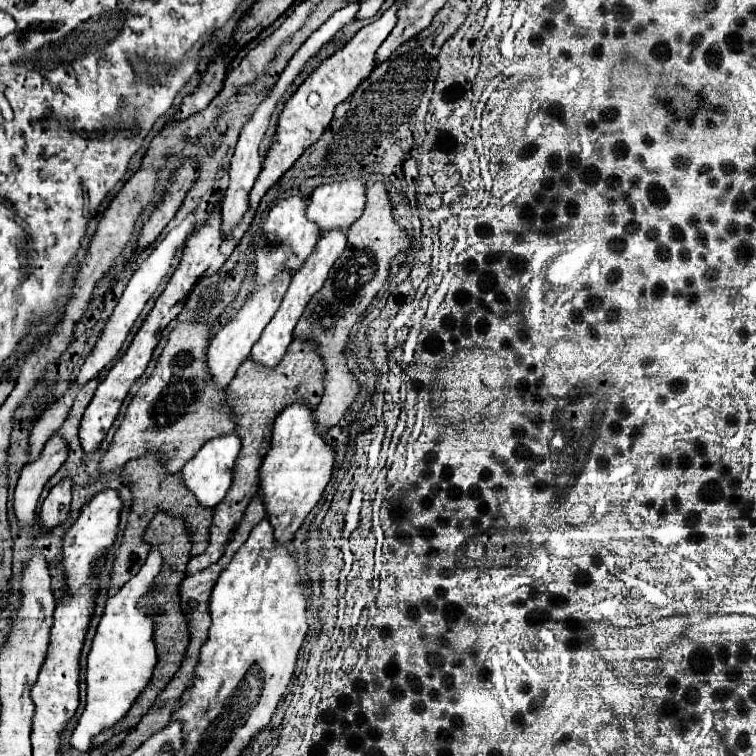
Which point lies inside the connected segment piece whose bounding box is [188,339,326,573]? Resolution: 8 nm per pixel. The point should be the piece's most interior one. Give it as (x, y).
(257, 393)

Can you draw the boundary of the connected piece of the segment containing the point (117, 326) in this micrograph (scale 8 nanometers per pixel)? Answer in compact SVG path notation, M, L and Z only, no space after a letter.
M192 211L176 229L172 229L172 231L156 245L156 249L150 253L150 257L136 269L136 273L132 275L128 287L124 289L124 293L122 293L122 297L120 297L120 301L118 301L114 313L110 315L110 319L108 319L108 323L106 323L106 329L104 329L102 337L98 339L96 347L94 347L92 353L88 355L86 363L82 365L82 369L80 369L80 373L78 373L78 379L76 379L76 387L80 387L80 385L84 385L86 381L94 379L94 377L96 377L96 375L118 355L122 343L126 341L128 331L132 329L132 325L134 325L134 321L138 319L138 315L142 313L146 301L154 295L154 291L158 289L158 285L160 285L162 279L166 277L166 273L168 273L170 265L172 265L172 257L176 255L178 249L184 249L184 241L192 235L194 229L196 229L196 211Z

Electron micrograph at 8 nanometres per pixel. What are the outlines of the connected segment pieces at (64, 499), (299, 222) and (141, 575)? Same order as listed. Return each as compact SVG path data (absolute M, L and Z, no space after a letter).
M64 477L58 485L54 485L40 509L40 525L44 529L52 529L62 523L70 513L70 499L72 499L72 481Z
M300 195L282 199L270 209L270 215L264 223L264 233L268 237L262 237L262 241L258 241L258 247L256 247L256 283L258 285L268 283L276 273L276 269L280 269L280 265L288 265L292 271L296 271L306 261L306 257L312 253L312 249L320 239L320 229L314 221L306 217L306 199Z
M154 545L148 553L146 563L140 567L140 571L106 603L98 631L92 641L92 649L88 653L86 709L82 717L78 719L78 725L70 741L76 751L82 751L82 753L92 751L94 749L92 739L96 735L124 721L124 717L128 715L128 709L134 705L136 697L152 679L152 671L158 661L156 645L154 645L154 621L138 605L142 597L152 593L154 579L162 571L162 563L164 563L162 553L158 545Z

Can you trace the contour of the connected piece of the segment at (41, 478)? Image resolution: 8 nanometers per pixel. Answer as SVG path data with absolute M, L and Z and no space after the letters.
M52 435L48 443L44 445L40 457L32 463L26 463L16 491L14 491L14 515L22 527L32 527L36 517L36 503L38 497L46 485L46 481L60 469L60 465L66 461L68 445L62 437Z

